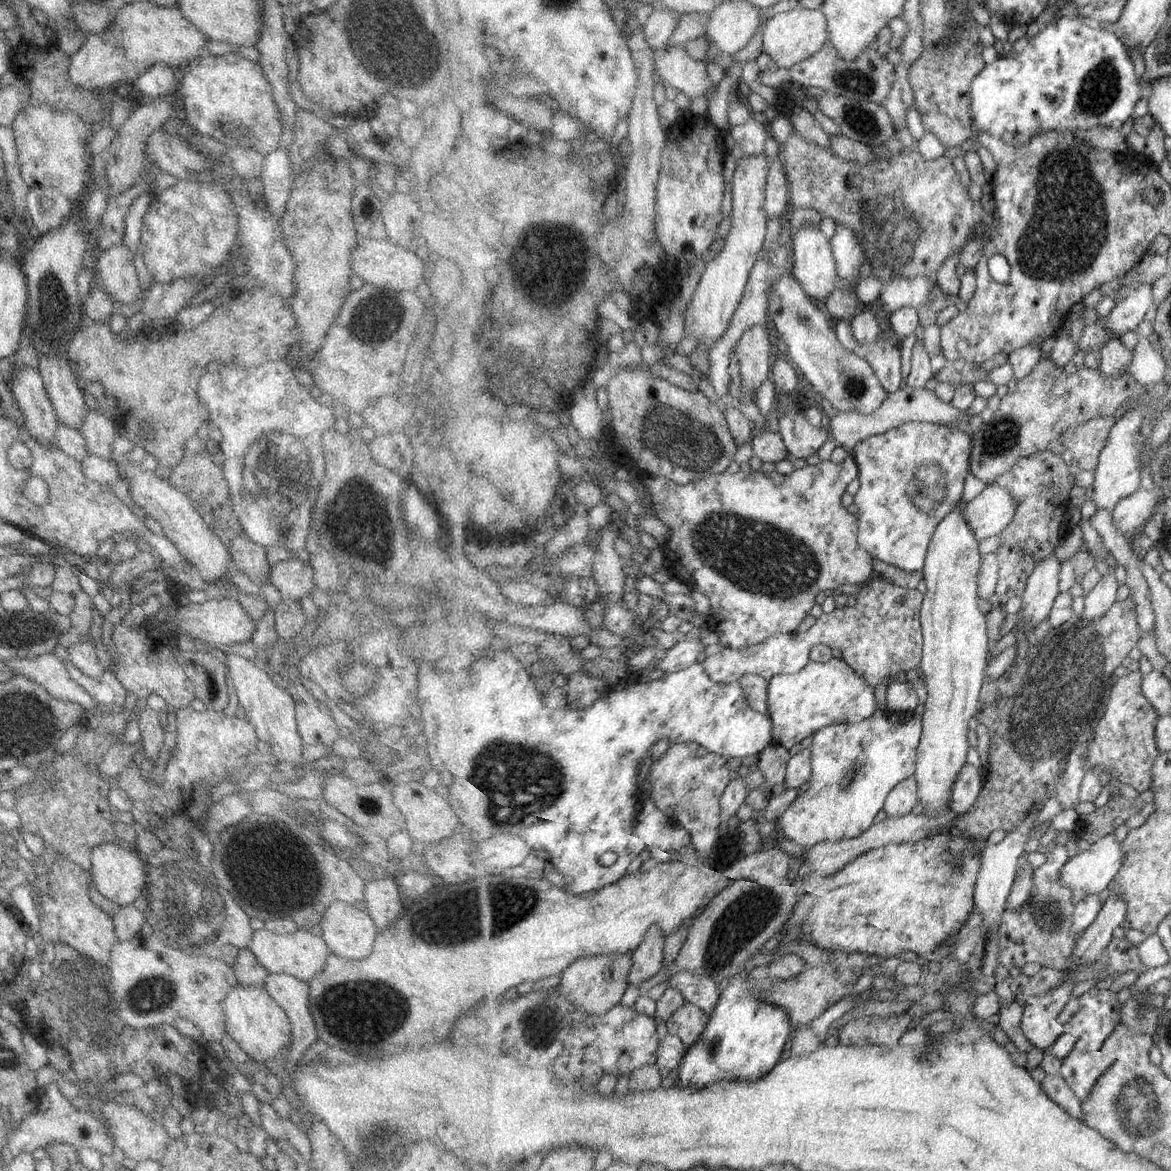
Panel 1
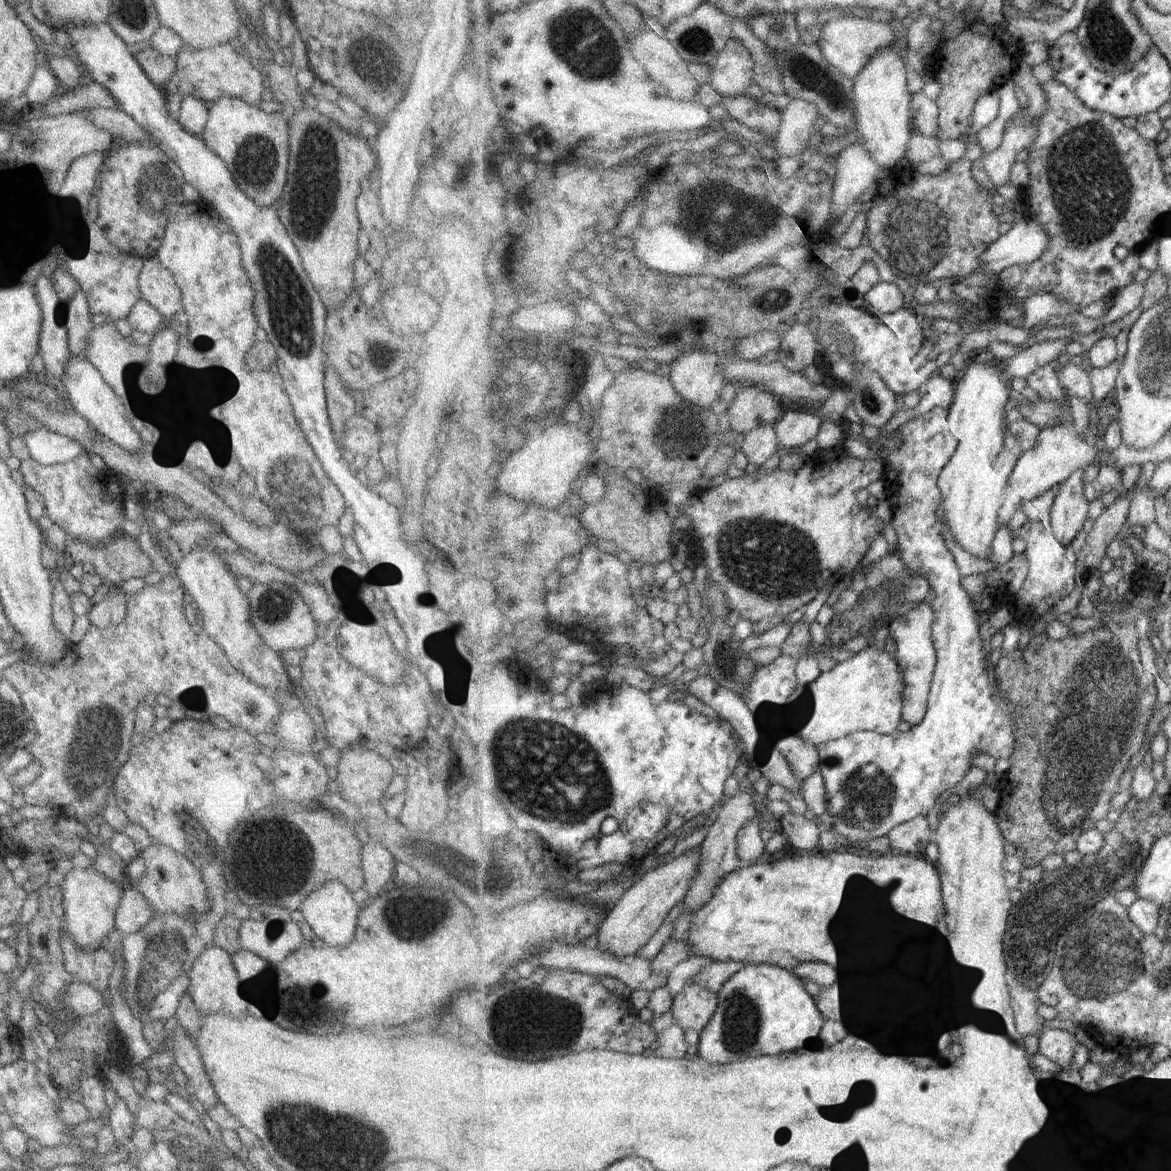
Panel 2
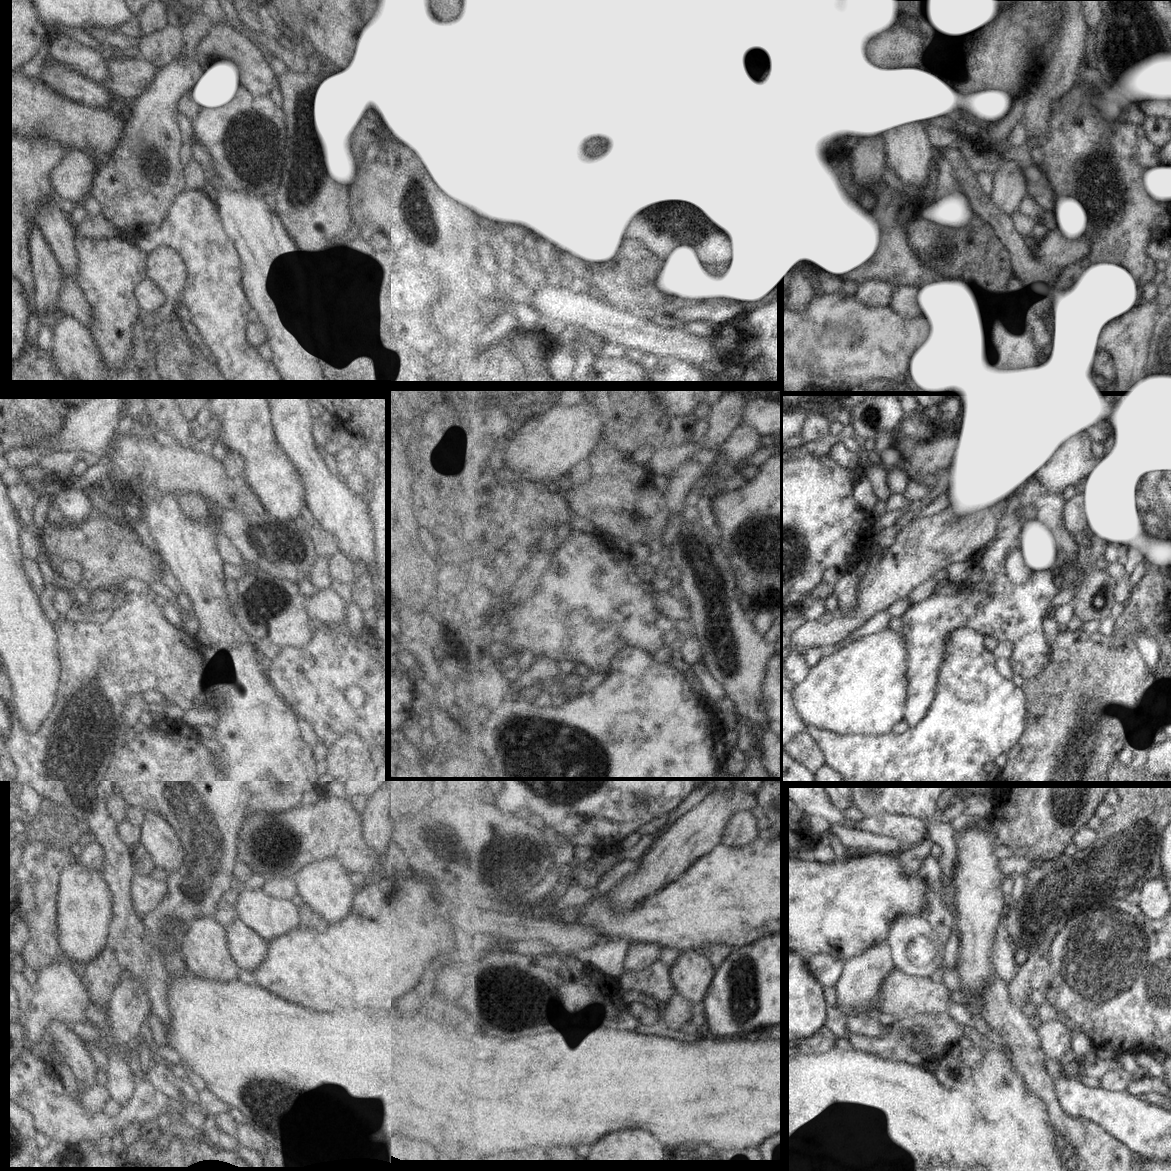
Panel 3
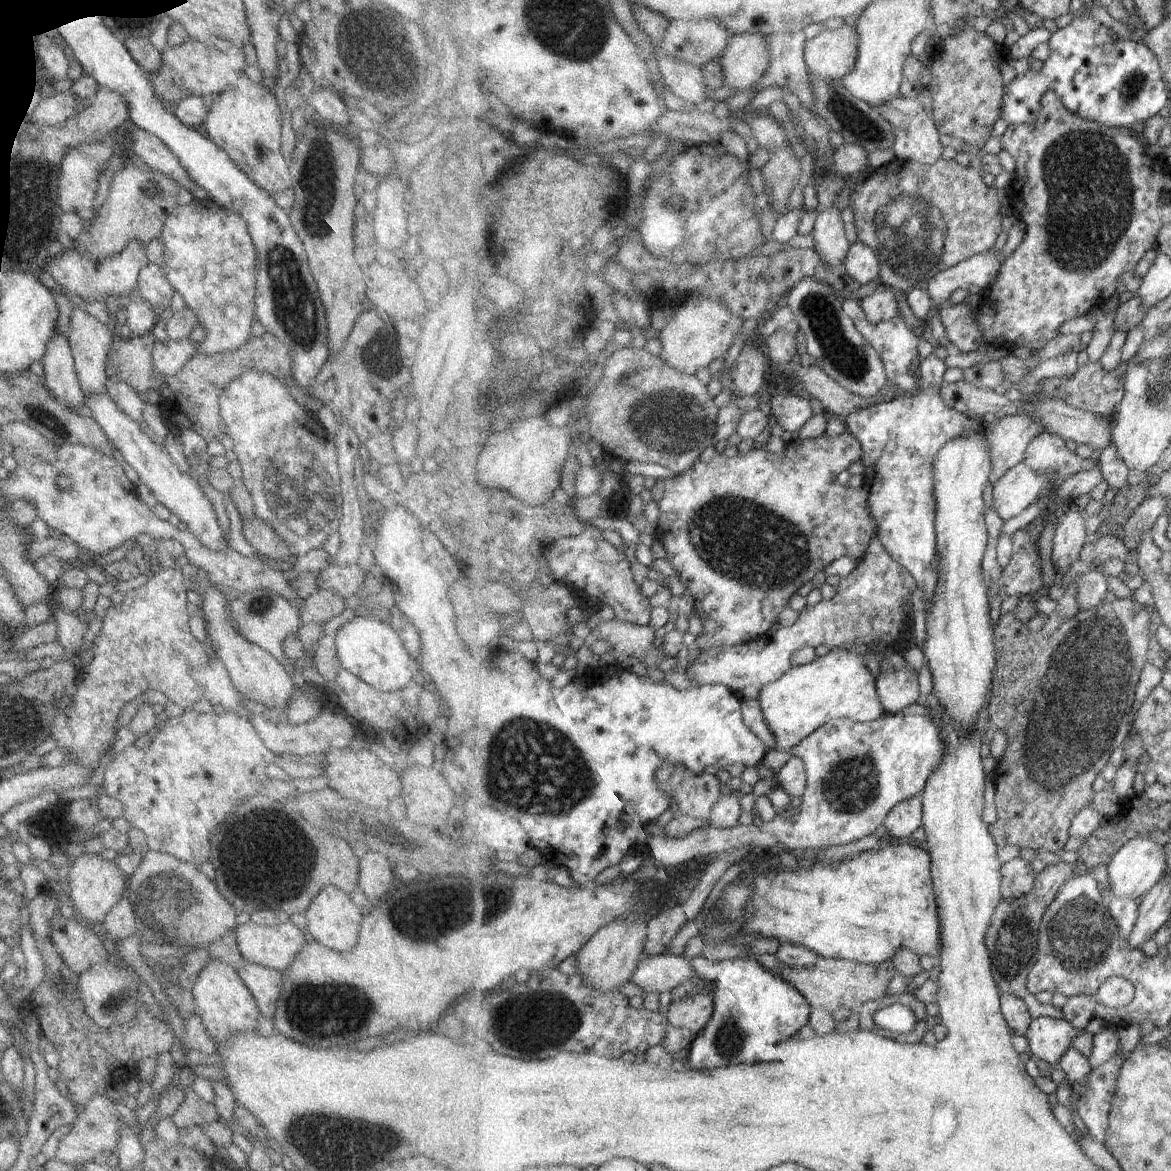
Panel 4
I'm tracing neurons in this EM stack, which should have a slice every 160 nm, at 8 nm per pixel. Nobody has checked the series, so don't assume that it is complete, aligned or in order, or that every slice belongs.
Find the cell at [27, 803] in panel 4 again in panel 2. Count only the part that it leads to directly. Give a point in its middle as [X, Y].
[83, 715]

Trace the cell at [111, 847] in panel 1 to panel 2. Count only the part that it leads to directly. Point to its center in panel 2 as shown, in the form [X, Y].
[89, 899]

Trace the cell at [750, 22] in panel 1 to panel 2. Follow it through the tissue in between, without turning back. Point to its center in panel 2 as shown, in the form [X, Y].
[733, 72]

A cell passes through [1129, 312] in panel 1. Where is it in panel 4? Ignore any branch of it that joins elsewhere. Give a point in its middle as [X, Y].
[1162, 281]

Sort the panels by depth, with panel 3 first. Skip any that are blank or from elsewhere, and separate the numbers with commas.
3, 2, 4, 1

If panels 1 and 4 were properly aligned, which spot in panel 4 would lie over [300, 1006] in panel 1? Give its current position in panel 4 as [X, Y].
[282, 1009]

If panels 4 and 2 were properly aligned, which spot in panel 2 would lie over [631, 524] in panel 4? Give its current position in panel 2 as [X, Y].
[642, 541]

